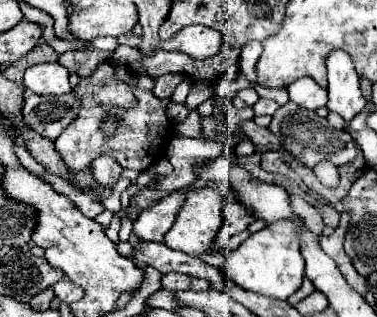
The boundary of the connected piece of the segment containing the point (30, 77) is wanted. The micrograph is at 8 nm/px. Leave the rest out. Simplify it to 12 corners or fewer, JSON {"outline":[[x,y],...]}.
{"outline":[[38,63],[24,71],[24,85],[36,95],[70,91],[60,63]]}

